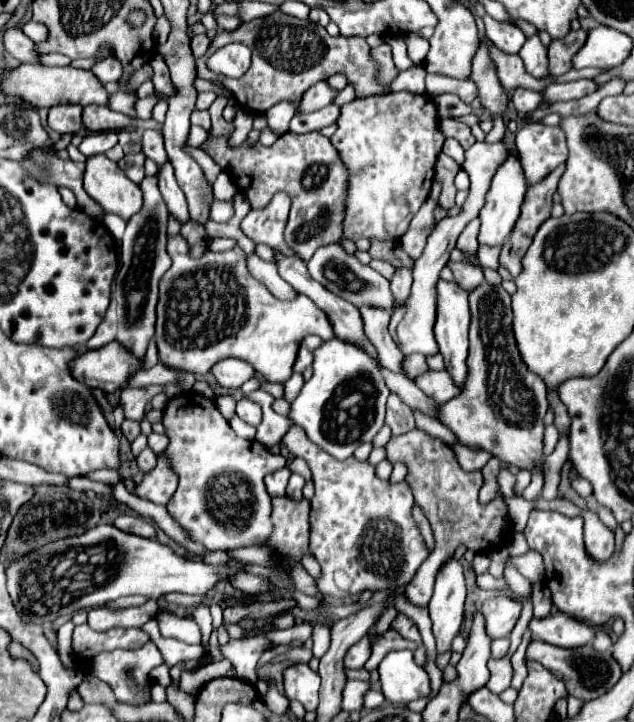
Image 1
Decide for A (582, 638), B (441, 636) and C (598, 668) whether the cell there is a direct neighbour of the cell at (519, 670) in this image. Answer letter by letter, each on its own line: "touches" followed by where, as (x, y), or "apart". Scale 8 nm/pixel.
A: touches (530, 632)
B: apart
C: touches (526, 649)

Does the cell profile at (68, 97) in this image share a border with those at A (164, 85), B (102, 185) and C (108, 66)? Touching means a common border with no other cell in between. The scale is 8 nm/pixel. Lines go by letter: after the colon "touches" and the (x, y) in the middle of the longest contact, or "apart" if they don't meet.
A: apart
B: apart
C: touches (96, 76)

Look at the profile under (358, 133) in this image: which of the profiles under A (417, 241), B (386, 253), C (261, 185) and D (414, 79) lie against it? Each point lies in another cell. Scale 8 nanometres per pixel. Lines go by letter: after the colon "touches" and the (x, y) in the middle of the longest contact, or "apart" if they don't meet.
A: touches (412, 218)
B: touches (383, 239)
C: touches (348, 182)
D: touches (408, 91)

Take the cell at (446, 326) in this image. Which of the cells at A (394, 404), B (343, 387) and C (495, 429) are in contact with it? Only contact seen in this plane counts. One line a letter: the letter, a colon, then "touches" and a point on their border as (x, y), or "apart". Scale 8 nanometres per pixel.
A: apart
B: apart
C: touches (468, 339)

